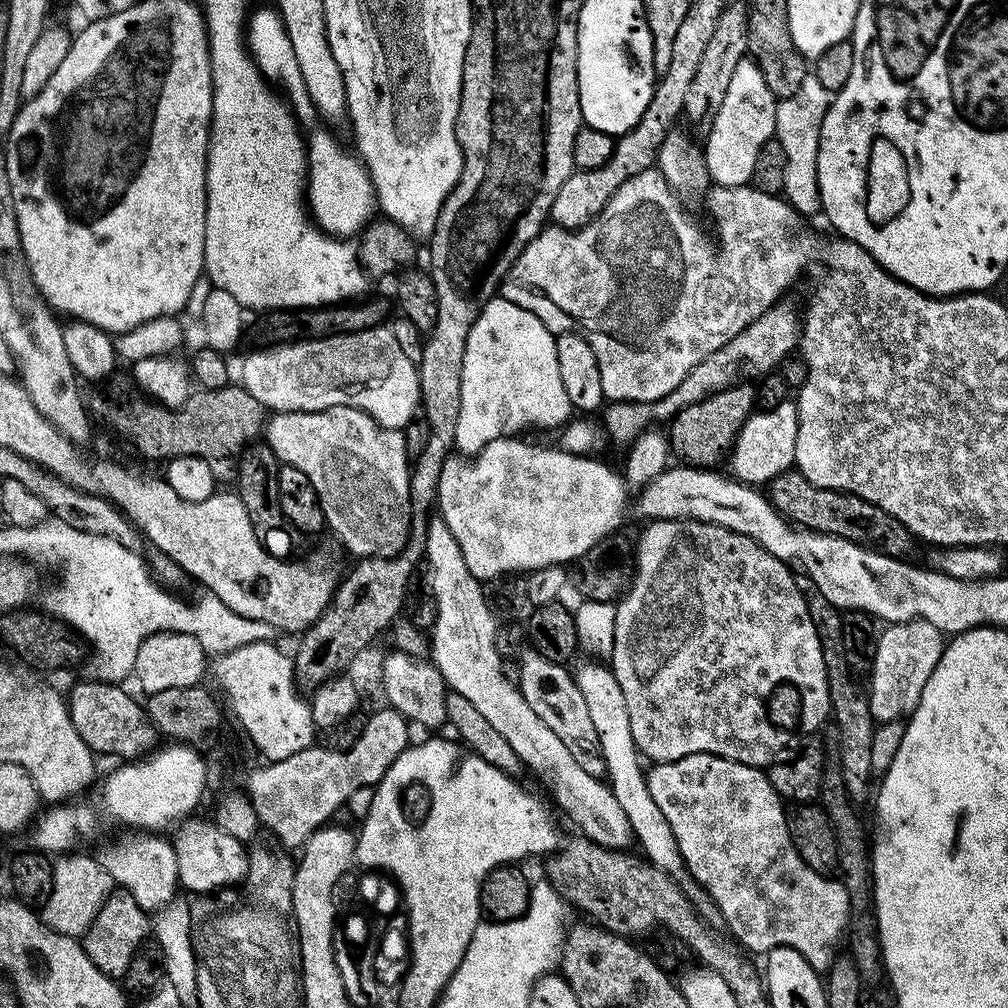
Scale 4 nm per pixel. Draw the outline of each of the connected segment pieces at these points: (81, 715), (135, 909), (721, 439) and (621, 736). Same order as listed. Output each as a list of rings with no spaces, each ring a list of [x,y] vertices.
[[[84,678],[81,684],[73,686],[72,693],[67,693],[66,701],[74,729],[91,752],[105,752],[108,756],[121,756],[121,761],[131,762],[149,755],[157,747],[158,733],[148,721],[147,711],[141,701],[139,704],[130,693],[122,689],[120,684],[104,684],[101,680]]]
[[[117,887],[106,898],[106,902],[102,902],[102,910],[98,910],[94,922],[90,922],[90,926],[84,931],[82,943],[86,958],[90,958],[90,962],[94,962],[98,970],[102,970],[102,974],[120,982],[137,959],[136,951],[139,950],[140,943],[146,938],[149,939],[149,936],[149,913],[144,912],[142,906],[138,906],[138,902],[134,902],[134,894]]]
[[[751,383],[736,384],[702,402],[686,406],[673,416],[667,425],[666,435],[675,459],[677,456],[680,459],[677,461],[694,468],[715,469],[716,463],[731,453],[742,426],[757,407],[756,391]]]
[[[588,658],[580,669],[575,669],[574,675],[578,689],[582,690],[582,695],[586,698],[587,709],[590,710],[591,721],[594,722],[598,734],[598,746],[602,758],[605,759],[606,783],[612,789],[614,798],[618,798],[618,806],[622,806],[622,814],[626,814],[630,822],[635,843],[637,845],[640,843],[639,851],[654,867],[676,879],[676,883],[688,893],[688,899],[705,920],[719,921],[720,911],[713,904],[712,899],[704,893],[704,889],[688,873],[688,865],[684,863],[682,854],[678,850],[678,838],[674,838],[674,830],[670,830],[670,822],[666,822],[662,810],[658,810],[654,798],[650,798],[646,768],[642,763],[640,751],[636,749],[634,734],[630,734],[630,714],[626,710],[626,698],[622,695],[622,686],[618,686],[618,678],[614,678],[612,669],[607,663],[597,662],[592,658]]]

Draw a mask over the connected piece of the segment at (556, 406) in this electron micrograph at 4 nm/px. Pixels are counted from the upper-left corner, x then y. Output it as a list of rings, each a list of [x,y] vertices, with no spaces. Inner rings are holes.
[[[500,294],[487,300],[466,342],[455,451],[471,458],[490,442],[523,433],[523,428],[559,430],[573,416],[558,374],[554,332],[524,304],[510,302]]]

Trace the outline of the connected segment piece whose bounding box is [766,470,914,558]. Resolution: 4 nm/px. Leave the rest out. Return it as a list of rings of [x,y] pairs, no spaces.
[[[789,470],[778,474],[767,485],[766,495],[777,512],[801,529],[840,536],[864,548],[897,558],[907,557],[907,552],[914,545],[912,531],[902,526],[898,518],[886,514],[886,510],[852,496],[849,492],[814,486],[801,472]]]

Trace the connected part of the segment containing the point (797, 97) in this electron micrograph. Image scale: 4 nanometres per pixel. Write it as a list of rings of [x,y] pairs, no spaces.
[[[808,74],[798,86],[798,90],[783,97],[776,106],[775,139],[780,140],[786,150],[786,182],[782,196],[789,205],[792,203],[797,208],[793,209],[800,214],[821,211],[818,190],[818,142],[820,127],[828,112],[829,103],[830,94],[826,86],[822,86],[822,82],[818,82],[814,74]]]

